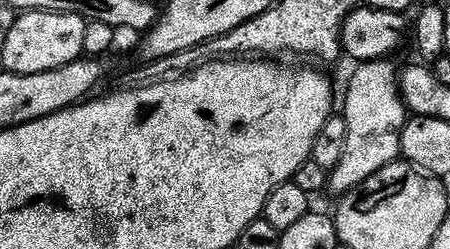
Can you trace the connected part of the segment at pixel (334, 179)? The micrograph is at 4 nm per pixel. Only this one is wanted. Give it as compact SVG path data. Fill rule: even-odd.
M379 59L355 64L354 74L346 85L346 98L340 101L340 116L348 127L346 146L340 154L340 163L328 173L328 189L334 195L347 193L361 181L368 179L372 171L380 171L389 161L399 156L398 140L408 110L398 94L396 65L393 60Z

